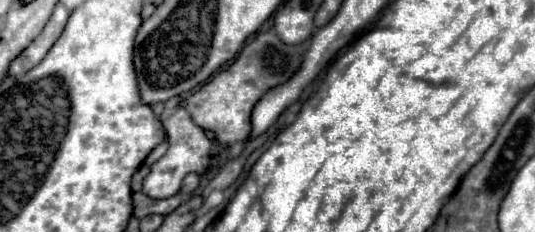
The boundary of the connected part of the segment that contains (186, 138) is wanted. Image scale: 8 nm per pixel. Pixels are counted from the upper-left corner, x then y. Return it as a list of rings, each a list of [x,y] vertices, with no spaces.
[[[181,97],[179,99],[169,99],[165,103],[165,111],[161,115],[161,123],[163,123],[163,127],[167,131],[167,137],[169,137],[169,149],[157,163],[151,165],[151,173],[143,181],[143,193],[151,199],[173,197],[179,191],[181,181],[187,173],[191,173],[191,171],[205,173],[205,169],[209,165],[211,141],[207,139],[205,131],[199,125],[193,123],[189,111],[183,109],[183,107],[177,107],[179,101],[181,101]]]

